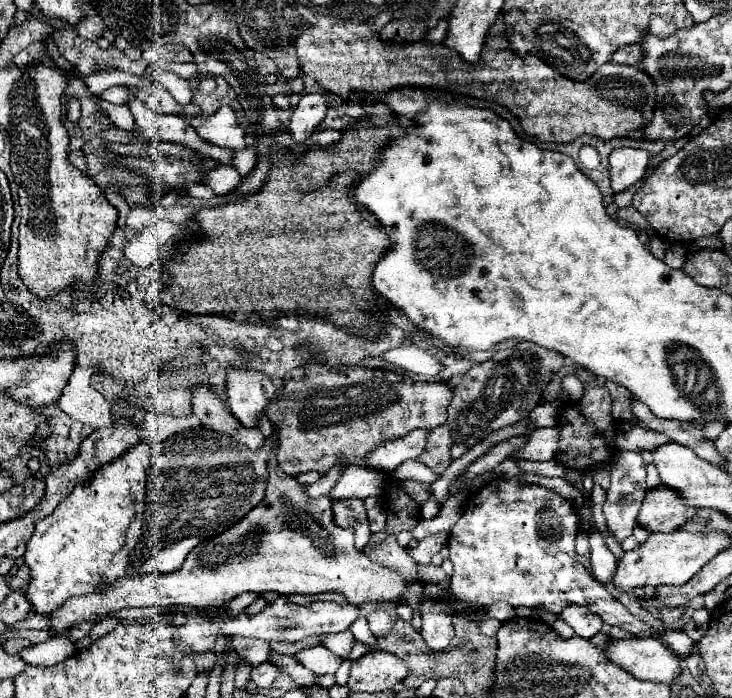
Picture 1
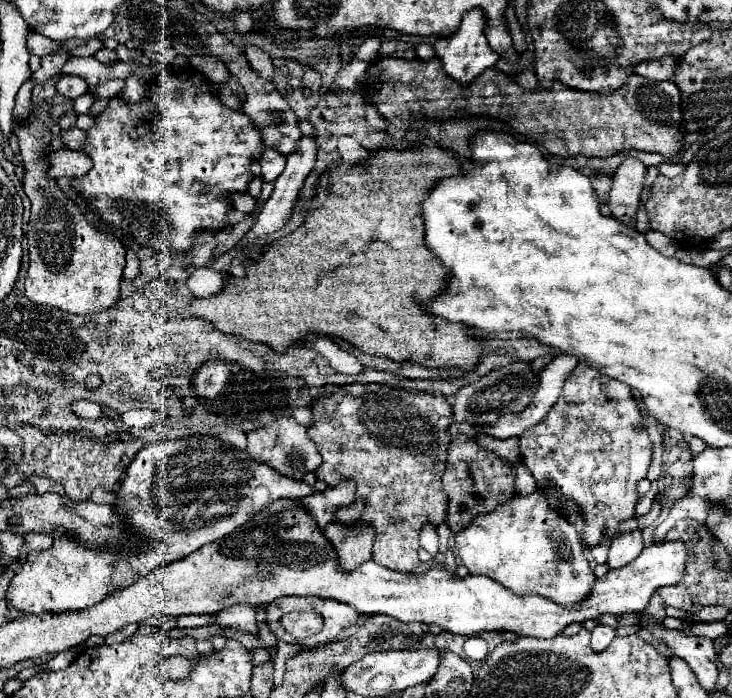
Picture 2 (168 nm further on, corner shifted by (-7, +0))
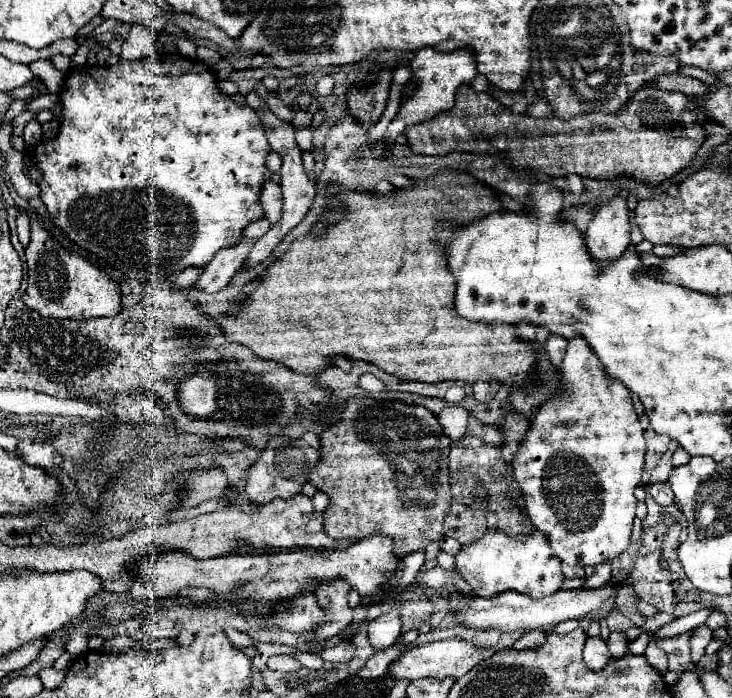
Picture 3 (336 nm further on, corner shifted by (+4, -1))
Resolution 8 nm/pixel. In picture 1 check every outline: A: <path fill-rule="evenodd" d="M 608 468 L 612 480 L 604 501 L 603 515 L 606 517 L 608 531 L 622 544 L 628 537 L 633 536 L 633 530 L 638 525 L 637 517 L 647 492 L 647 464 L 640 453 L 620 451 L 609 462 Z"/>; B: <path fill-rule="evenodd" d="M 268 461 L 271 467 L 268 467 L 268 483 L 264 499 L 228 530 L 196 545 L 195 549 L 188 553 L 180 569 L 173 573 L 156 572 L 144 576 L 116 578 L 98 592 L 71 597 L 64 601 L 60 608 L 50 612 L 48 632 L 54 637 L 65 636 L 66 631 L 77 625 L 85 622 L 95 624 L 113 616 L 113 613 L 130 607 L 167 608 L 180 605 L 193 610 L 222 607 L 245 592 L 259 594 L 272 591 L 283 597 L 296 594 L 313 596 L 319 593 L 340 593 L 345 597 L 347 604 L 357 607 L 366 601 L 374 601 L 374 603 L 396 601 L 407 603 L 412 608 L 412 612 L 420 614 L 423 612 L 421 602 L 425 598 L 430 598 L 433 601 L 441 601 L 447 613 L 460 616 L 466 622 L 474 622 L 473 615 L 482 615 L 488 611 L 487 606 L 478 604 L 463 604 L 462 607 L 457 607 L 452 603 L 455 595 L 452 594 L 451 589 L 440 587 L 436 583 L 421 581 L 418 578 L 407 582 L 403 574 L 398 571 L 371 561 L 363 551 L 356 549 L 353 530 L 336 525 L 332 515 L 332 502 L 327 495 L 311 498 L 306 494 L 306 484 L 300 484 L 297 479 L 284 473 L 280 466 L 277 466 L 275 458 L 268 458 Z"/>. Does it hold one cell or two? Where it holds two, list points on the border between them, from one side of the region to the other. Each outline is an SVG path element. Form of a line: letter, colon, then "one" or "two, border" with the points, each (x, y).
A: one
B: one

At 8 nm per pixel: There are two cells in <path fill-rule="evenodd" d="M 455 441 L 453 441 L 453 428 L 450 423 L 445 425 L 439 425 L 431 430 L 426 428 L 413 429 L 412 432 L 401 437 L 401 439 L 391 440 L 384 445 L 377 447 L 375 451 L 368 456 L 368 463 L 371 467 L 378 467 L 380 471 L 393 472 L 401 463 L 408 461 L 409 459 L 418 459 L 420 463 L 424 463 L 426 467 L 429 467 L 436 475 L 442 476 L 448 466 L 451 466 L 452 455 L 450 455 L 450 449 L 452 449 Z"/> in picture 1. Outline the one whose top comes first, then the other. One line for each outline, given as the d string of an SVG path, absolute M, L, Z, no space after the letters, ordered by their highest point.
M450 423L431 428L427 448L421 453L418 461L424 463L436 475L442 476L448 470L448 466L451 466L453 458L450 449L454 443L453 428Z
M426 428L413 429L405 437L377 447L368 456L368 463L371 467L378 467L380 471L393 472L404 461L420 458L427 448L429 434L430 430Z

